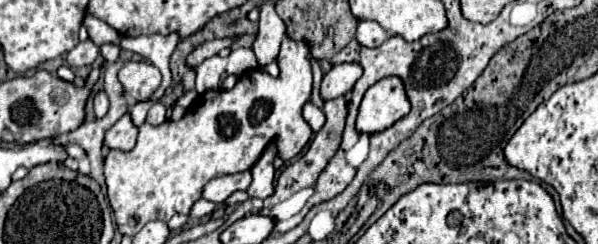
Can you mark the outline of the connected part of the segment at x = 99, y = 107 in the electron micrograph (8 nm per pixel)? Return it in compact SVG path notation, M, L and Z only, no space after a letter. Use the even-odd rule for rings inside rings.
M98 92L94 96L94 114L96 114L96 118L102 118L108 112L108 106L110 106L110 102L108 102L106 92Z

